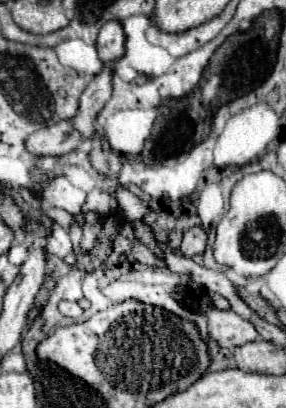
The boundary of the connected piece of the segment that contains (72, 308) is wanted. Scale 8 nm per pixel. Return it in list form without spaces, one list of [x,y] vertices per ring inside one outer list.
[[[62,300],[62,302],[58,304],[58,308],[60,308],[60,312],[62,312],[64,316],[70,316],[70,318],[78,318],[78,316],[82,316],[82,308],[80,308],[76,302]]]

